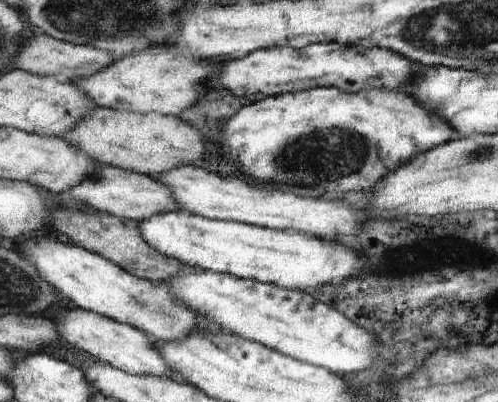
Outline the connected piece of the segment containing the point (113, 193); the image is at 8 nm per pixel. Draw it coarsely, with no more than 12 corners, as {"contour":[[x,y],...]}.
{"contour":[[110,165],[68,194],[140,222],[183,211],[174,189]]}

